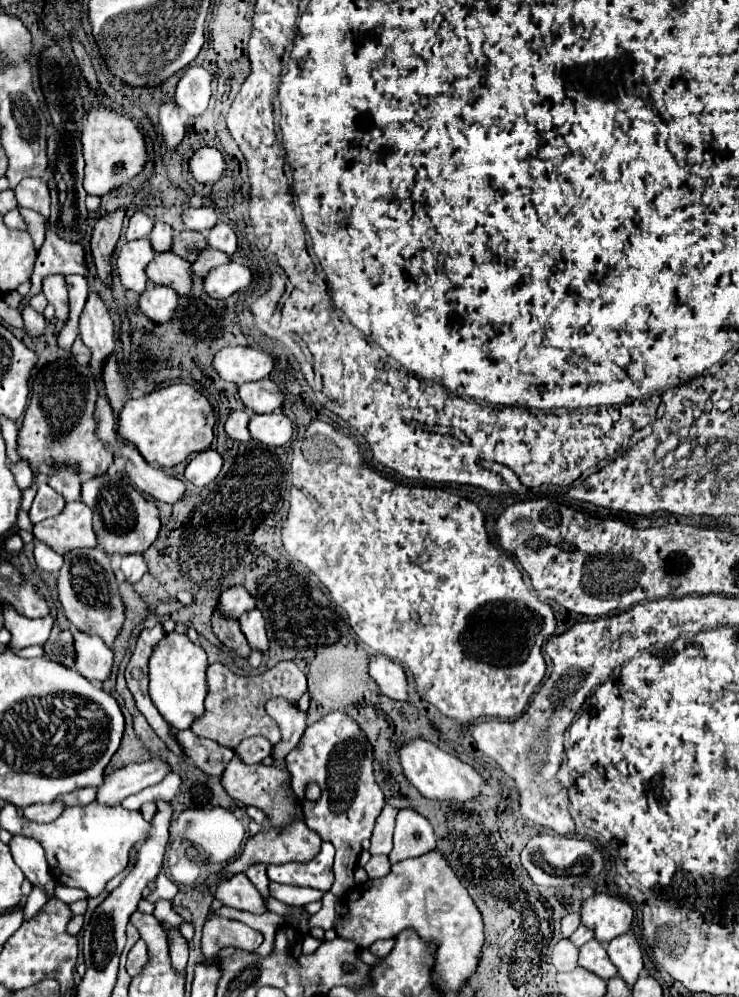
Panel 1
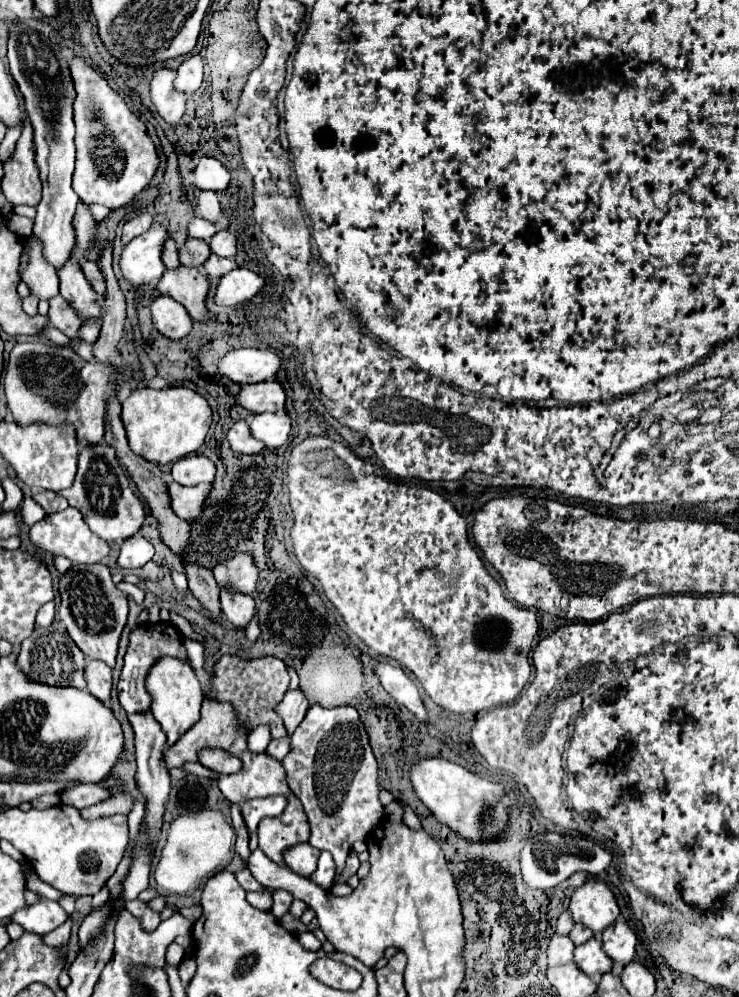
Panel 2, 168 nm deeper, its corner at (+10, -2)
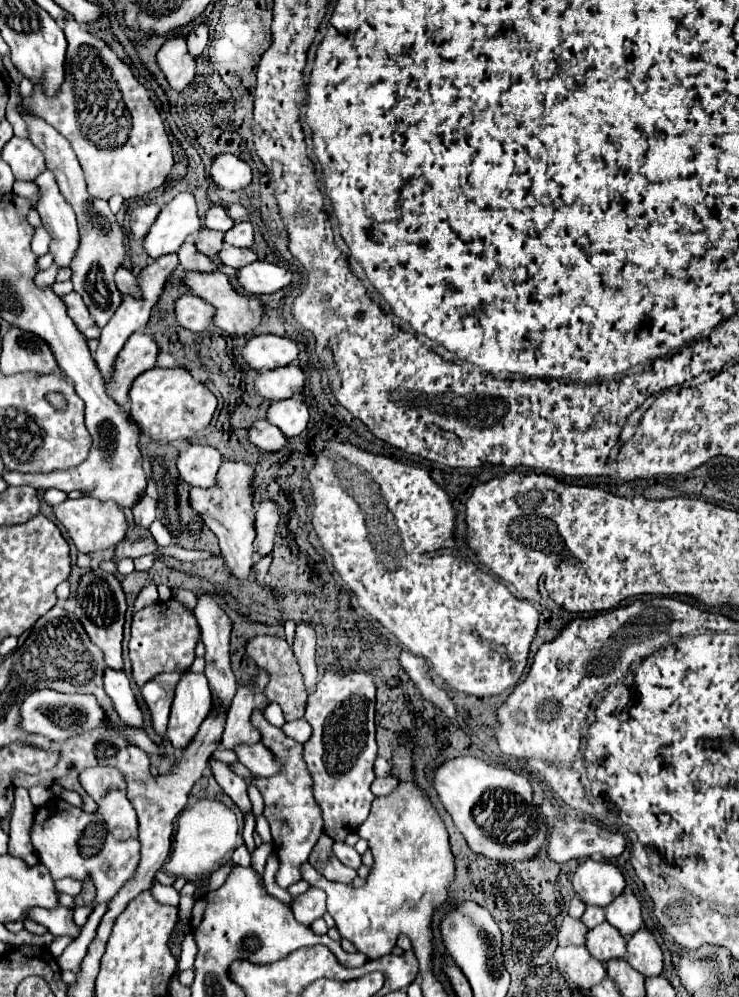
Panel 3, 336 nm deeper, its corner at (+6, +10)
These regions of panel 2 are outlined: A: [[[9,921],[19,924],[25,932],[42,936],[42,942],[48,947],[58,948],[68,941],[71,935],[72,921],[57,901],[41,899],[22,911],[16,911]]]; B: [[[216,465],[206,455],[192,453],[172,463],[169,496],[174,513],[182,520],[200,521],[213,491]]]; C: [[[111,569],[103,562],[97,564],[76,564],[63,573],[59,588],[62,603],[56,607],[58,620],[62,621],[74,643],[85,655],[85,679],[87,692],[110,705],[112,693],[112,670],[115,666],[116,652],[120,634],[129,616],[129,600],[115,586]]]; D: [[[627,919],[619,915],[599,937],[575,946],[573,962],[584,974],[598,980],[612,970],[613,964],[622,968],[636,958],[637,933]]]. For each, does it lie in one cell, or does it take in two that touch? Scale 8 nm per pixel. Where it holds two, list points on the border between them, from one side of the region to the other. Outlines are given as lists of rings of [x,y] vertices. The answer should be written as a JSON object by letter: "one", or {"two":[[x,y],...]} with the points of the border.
{"A":{"two":[[69,919],[55,928],[42,936]]},"B":{"two":[[169,480],[182,485],[196,485],[202,482],[212,483]]},"C":{"two":[[86,660],[98,660],[111,668]]},"D":{"two":[[600,936],[603,951],[613,963]]}}

